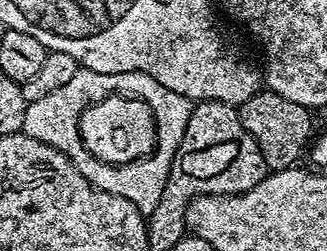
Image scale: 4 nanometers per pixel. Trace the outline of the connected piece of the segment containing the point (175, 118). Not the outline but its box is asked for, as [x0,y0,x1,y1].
[22,70,193,214]

